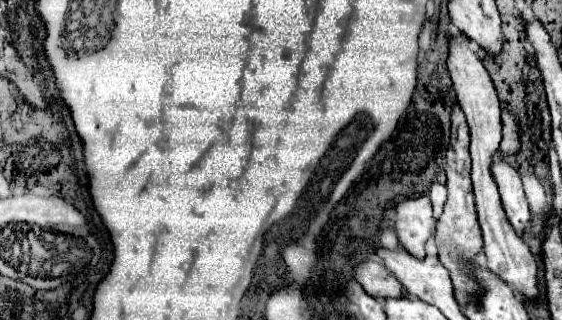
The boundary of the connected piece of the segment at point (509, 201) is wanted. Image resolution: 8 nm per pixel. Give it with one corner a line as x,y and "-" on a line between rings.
495,161
493,167
493,177
497,181
499,193
501,193
501,201
503,201
503,209
507,213
509,223
513,225
513,229
523,235
531,215
529,215
529,207
527,207
527,197
523,191
523,183
519,173
505,161

